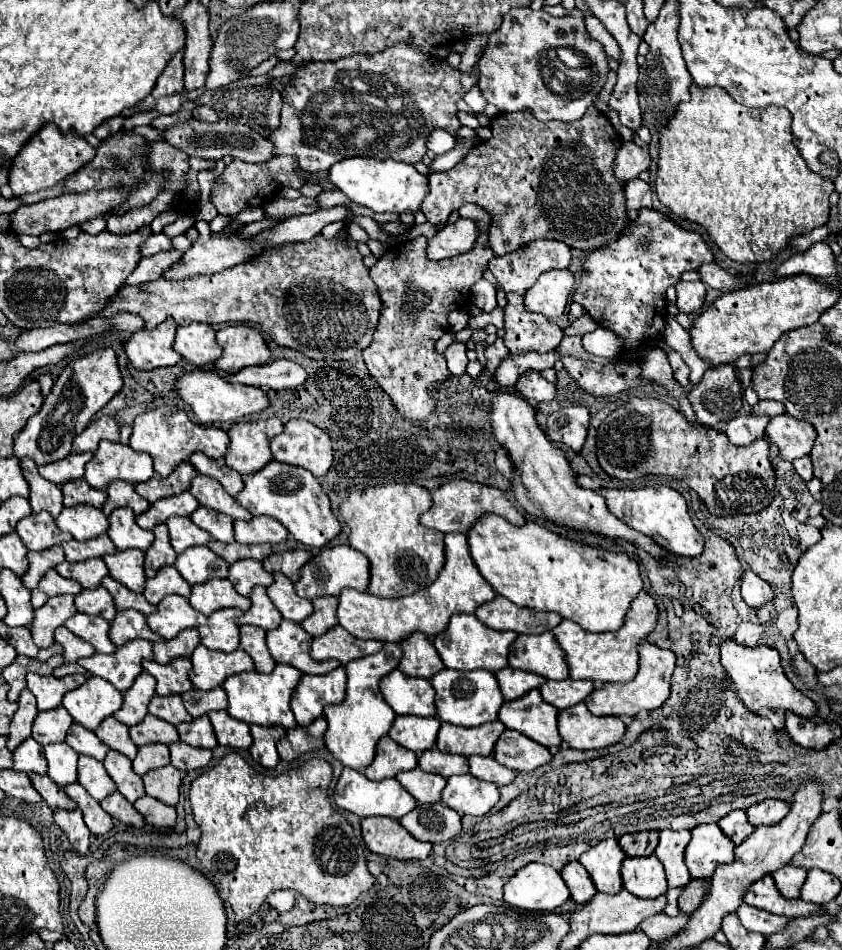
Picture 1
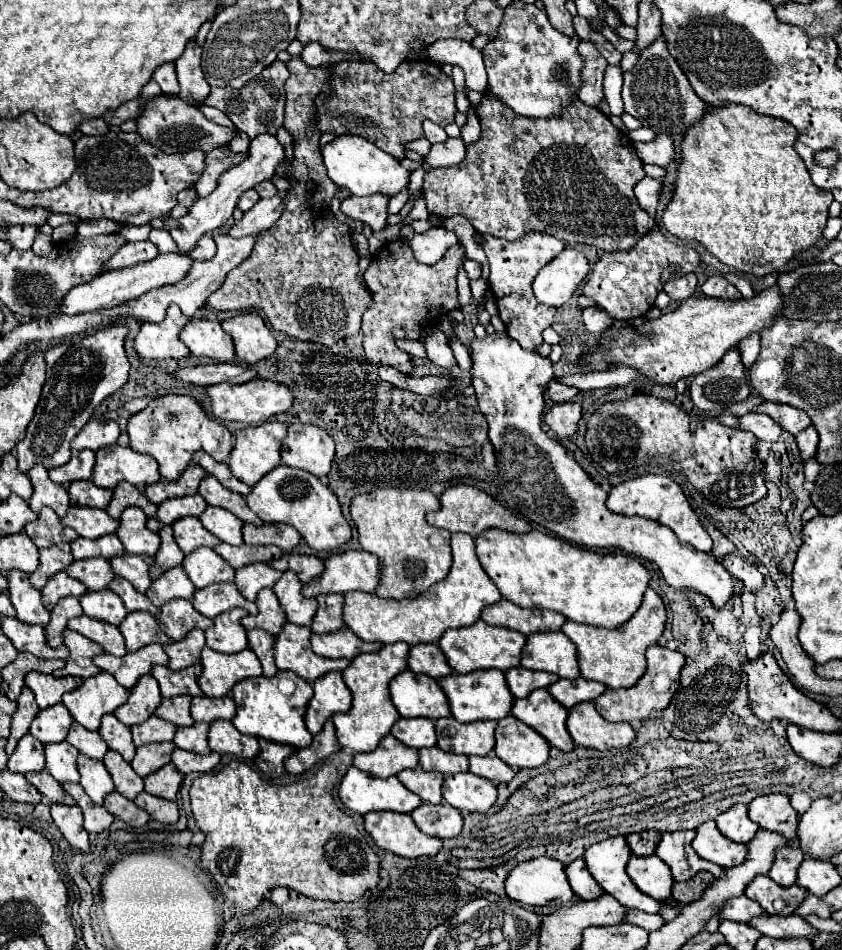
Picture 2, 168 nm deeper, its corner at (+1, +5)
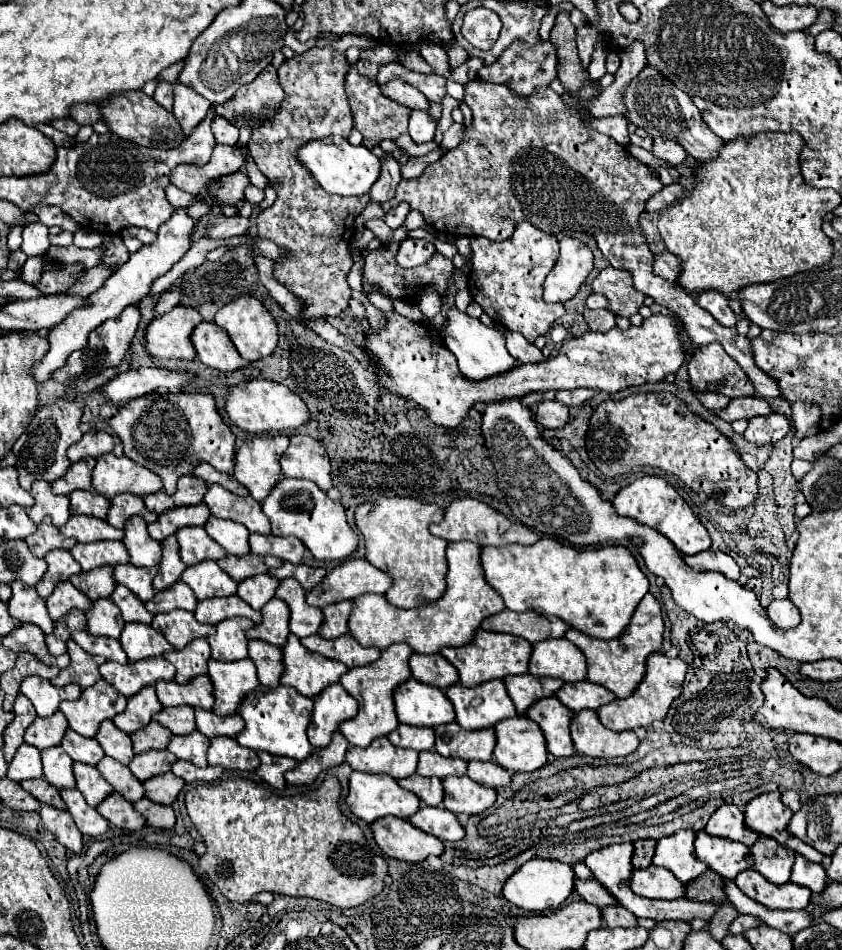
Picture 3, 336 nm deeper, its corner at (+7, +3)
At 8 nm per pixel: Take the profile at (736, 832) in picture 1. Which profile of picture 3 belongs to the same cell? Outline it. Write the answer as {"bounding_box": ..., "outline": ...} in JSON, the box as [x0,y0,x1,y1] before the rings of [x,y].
{"bounding_box":[704,805,758,847],"outline":[[[722,805],[718,807],[706,829],[704,829],[708,835],[714,835],[714,837],[724,837],[724,839],[730,839],[730,841],[740,841],[748,847],[752,847],[756,841],[758,841],[758,833],[754,833],[752,829],[746,827],[744,823],[744,813],[736,807],[736,805]]]}

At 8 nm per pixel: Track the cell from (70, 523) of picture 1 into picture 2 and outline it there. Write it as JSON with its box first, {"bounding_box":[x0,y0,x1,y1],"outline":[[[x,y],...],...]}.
{"bounding_box":[62,507,120,539],"outline":[[[70,507],[68,515],[62,519],[62,523],[66,527],[72,527],[80,537],[86,539],[98,539],[102,535],[110,535],[116,533],[116,529],[120,527],[120,523],[112,517],[108,517],[108,513],[104,509],[76,509]]]}

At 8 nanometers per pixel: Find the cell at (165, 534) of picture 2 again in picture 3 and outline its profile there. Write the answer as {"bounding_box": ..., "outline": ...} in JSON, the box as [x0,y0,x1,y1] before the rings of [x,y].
{"bounding_box":[154,535,186,591],"outline":[[[170,535],[162,541],[162,561],[158,567],[158,577],[154,577],[154,589],[156,591],[168,589],[180,579],[184,569],[186,565],[180,561],[180,555],[178,555],[178,541],[174,535]]]}

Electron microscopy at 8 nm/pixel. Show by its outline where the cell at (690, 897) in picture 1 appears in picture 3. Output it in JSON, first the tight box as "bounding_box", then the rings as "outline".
{"bounding_box":[684,869,726,901],"outline":[[[708,869],[704,875],[686,885],[684,897],[692,901],[724,901],[726,893],[722,887],[722,877]]]}

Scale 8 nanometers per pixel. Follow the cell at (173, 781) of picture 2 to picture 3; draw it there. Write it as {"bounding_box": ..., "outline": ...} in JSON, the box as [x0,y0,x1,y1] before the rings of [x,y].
{"bounding_box":[144,773,184,805],"outline":[[[166,773],[166,775],[158,775],[152,777],[148,781],[144,781],[144,789],[146,789],[146,797],[154,803],[162,803],[162,805],[172,805],[174,799],[178,797],[178,793],[184,787],[184,779]]]}

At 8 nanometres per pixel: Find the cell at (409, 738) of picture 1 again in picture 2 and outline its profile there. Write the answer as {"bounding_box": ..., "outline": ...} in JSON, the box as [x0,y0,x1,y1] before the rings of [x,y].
{"bounding_box":[392,719,436,749],"outline":[[[398,719],[392,727],[392,735],[406,747],[424,749],[436,745],[434,721],[432,719]]]}

